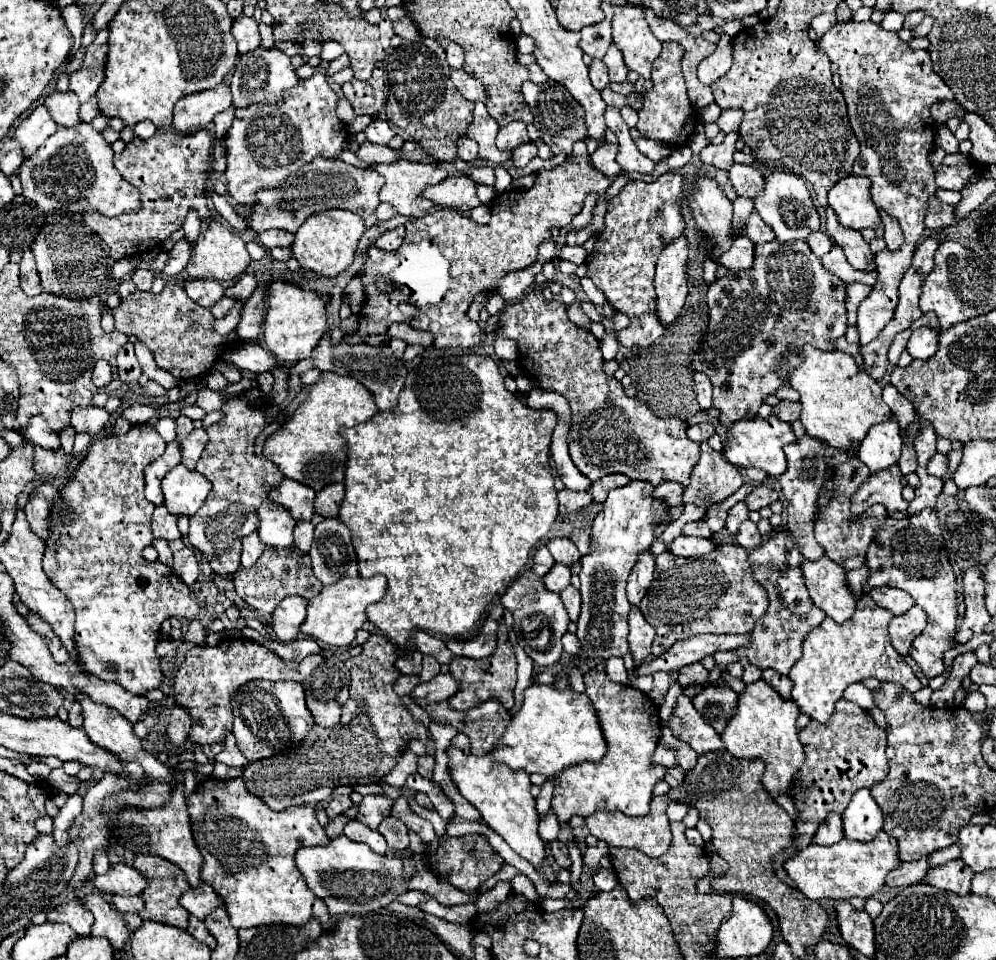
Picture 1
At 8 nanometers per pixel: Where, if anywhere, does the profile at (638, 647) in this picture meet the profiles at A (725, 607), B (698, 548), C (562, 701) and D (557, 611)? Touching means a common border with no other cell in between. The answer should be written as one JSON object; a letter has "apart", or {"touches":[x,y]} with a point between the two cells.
{"A":{"touches":[652,626]},"B":"apart","C":"apart","D":"apart"}

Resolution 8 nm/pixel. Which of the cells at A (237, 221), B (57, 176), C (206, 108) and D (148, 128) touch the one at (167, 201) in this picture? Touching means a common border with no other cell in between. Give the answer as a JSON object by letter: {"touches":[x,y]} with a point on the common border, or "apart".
{"A":{"touches":[207,194]},"B":{"touches":[131,185]},"C":{"touches":[185,132]},"D":{"touches":[148,137]}}

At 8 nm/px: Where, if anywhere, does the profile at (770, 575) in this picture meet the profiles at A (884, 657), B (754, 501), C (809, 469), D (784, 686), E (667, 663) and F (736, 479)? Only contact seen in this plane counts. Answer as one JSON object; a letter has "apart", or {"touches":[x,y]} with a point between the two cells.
{"A":{"touches":[802,643]},"B":"apart","C":{"touches":[796,542]},"D":{"touches":[776,671]},"E":{"touches":[735,648]},"F":"apart"}

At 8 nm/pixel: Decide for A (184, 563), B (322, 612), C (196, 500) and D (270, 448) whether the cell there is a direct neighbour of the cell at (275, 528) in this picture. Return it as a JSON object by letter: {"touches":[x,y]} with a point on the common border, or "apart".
{"A":"apart","B":"apart","C":"apart","D":"apart"}

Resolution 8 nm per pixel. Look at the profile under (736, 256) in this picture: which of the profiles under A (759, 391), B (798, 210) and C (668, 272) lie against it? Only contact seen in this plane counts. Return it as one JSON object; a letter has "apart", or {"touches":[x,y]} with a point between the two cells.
{"A":{"touches":[752,263]},"B":"apart","C":"apart"}

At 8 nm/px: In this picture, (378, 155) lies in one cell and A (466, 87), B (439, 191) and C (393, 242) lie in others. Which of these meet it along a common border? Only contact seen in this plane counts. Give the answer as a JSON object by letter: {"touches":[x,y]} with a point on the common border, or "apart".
{"A":"apart","B":"apart","C":"apart"}

